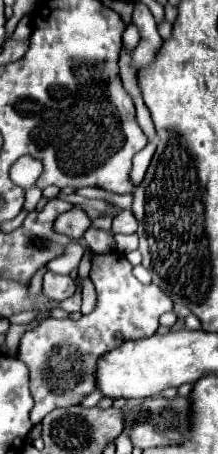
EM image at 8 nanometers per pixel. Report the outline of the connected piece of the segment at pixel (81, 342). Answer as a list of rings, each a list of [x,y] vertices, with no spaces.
[[[95,253],[89,277],[97,289],[97,307],[93,313],[79,319],[51,317],[21,337],[17,357],[29,367],[29,389],[35,401],[29,419],[33,423],[41,423],[57,407],[79,405],[95,391],[99,357],[129,339],[153,335],[159,327],[159,317],[173,309],[171,297],[159,285],[143,285],[133,277],[133,267],[123,253]]]

